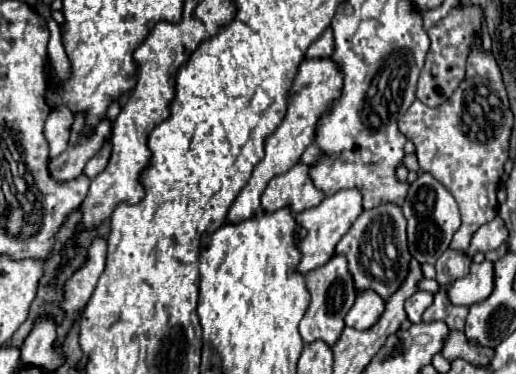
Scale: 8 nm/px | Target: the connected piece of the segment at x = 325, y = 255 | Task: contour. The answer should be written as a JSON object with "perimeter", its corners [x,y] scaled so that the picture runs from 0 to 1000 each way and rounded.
{"perimeter":[[[672,505],[672,511],[657,511],[634,532],[622,537],[622,548],[595,559],[579,575],[572,575],[572,596],[595,618],[591,634],[579,634],[576,666],[583,671],[583,698],[576,709],[576,725],[583,735],[595,735],[603,719],[614,719],[622,709],[630,709],[649,671],[649,655],[657,650],[657,639],[676,618],[676,607],[684,602],[684,591],[703,570],[700,553],[700,527],[692,505]]]}

